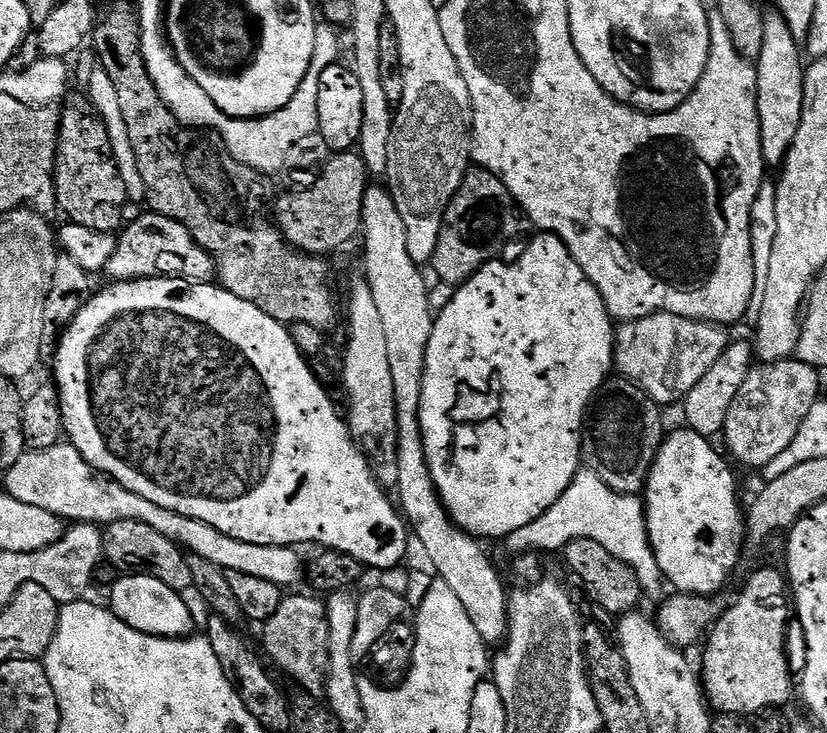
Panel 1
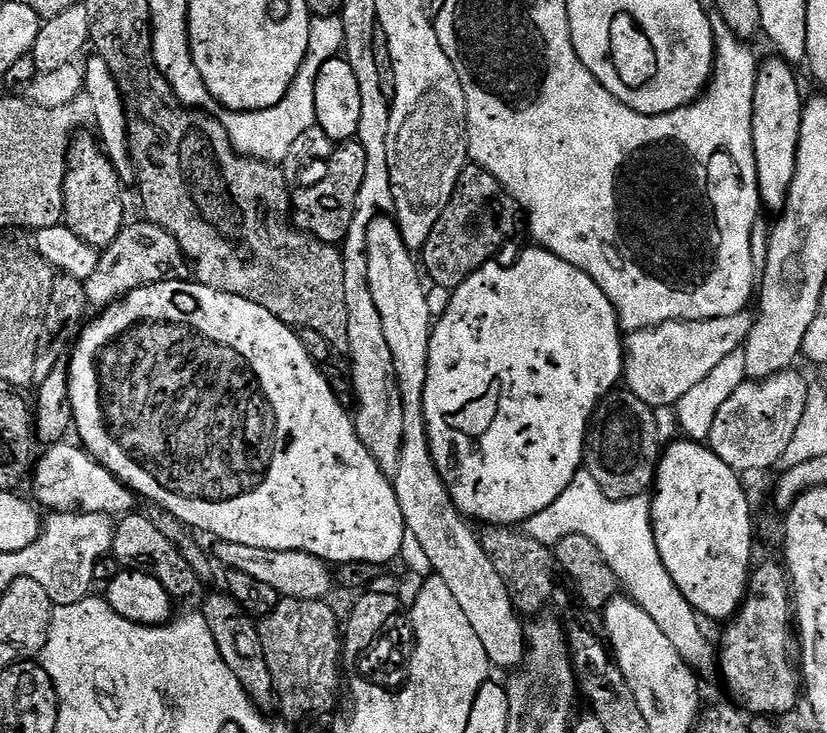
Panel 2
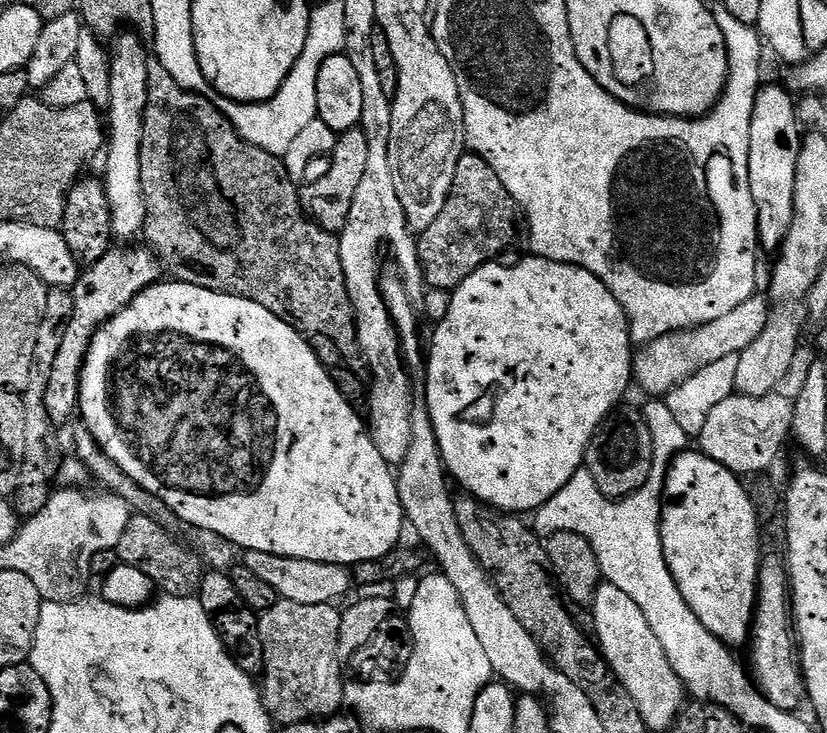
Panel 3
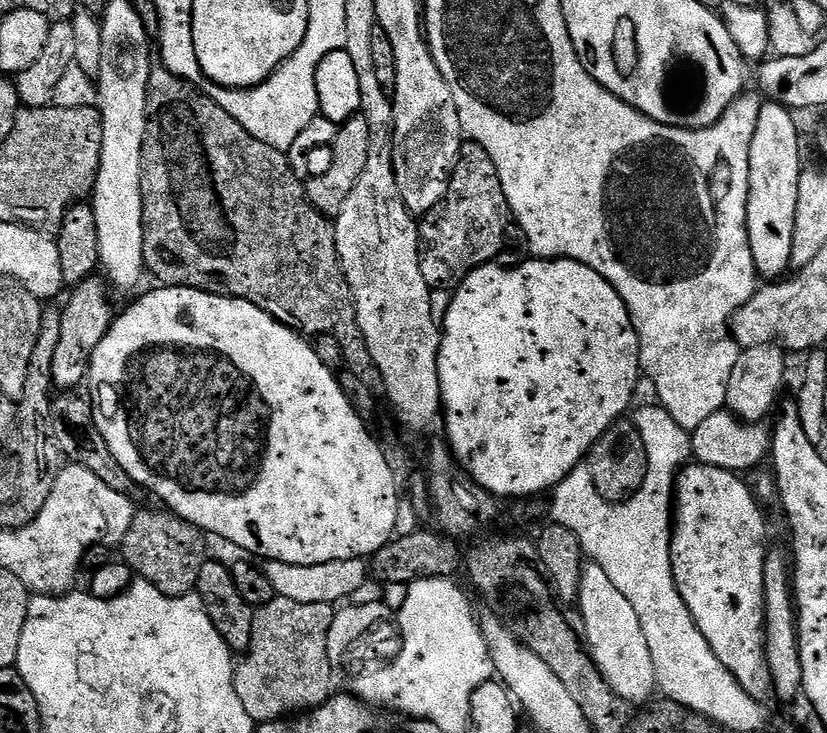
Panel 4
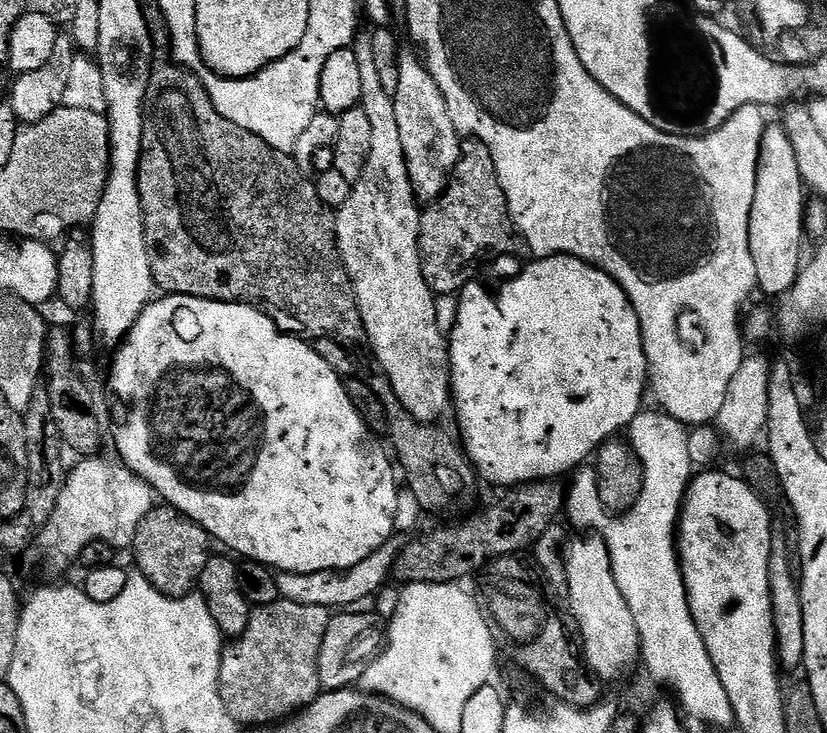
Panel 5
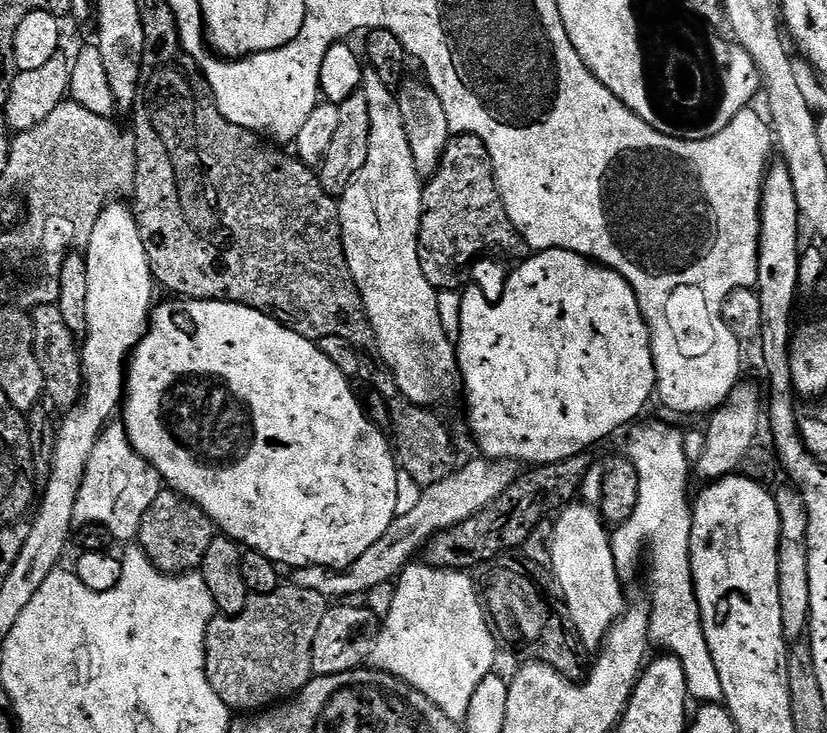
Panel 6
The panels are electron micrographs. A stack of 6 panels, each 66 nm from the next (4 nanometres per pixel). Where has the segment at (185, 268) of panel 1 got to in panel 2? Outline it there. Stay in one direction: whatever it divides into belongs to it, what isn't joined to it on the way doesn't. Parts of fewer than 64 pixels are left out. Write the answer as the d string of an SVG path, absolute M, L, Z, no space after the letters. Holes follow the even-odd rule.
M129 223L122 229L118 238L114 238L114 242L110 242L110 246L100 252L100 260L94 266L94 274L83 280L89 309L109 308L134 290L179 277L183 273L180 271L186 268L184 254L169 232L156 224L139 223Z

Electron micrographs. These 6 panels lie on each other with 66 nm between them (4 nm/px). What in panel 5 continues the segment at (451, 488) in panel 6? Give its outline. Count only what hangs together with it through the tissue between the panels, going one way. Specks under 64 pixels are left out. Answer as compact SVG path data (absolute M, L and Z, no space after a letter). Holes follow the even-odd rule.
M393 538L386 541L378 551L370 554L370 558L362 558L362 562L358 562L358 566L350 566L334 572L311 572L310 574L281 572L276 578L281 597L303 604L322 606L329 610L340 610L345 606L350 606L358 598L364 598L367 595L375 596L381 588L389 583L392 576L396 555L402 547L401 541L398 542L398 540Z

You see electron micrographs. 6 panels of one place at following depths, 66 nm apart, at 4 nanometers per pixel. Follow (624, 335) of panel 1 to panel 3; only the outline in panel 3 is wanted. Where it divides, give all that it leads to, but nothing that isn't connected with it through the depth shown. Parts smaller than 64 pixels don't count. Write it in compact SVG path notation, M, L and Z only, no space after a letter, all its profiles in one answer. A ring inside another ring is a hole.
M757 294L746 298L746 302L742 302L742 306L734 306L734 310L730 310L730 314L722 314L722 318L714 318L714 322L706 322L697 328L685 328L682 332L667 332L662 338L643 345L634 356L634 380L638 388L640 384L642 391L649 392L647 394L649 397L664 398L692 375L696 375L704 367L710 366L711 363L718 362L719 359L739 356L742 350L746 350L746 346L750 346L750 342L754 342L754 338L758 338L758 334L762 334L768 321L770 304L765 297L764 301L762 296Z

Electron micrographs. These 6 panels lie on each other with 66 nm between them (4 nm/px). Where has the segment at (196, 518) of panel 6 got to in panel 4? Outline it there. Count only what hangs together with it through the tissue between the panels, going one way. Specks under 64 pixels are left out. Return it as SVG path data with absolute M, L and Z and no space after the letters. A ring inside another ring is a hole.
M140 510L133 515L130 530L126 530L122 541L122 549L124 548L123 563L127 564L139 579L149 580L155 588L162 590L162 594L186 596L195 593L198 574L202 574L204 561L209 559L210 556L207 544L209 541L206 539L205 533L174 512L167 510L159 510L160 512L144 511L148 510Z

